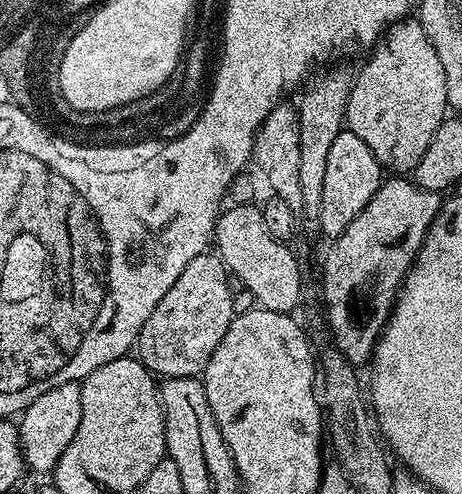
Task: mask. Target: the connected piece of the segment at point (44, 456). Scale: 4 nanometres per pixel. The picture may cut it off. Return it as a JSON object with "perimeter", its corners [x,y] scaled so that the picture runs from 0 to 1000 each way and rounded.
{"perimeter":[[[117,775],[102,798],[84,798],[67,822],[58,822],[41,842],[45,877],[45,915],[54,923],[56,941],[80,955],[113,957],[136,911],[154,903],[154,887],[162,887],[162,870],[171,870],[171,846],[180,846],[180,806],[175,779]]]}

